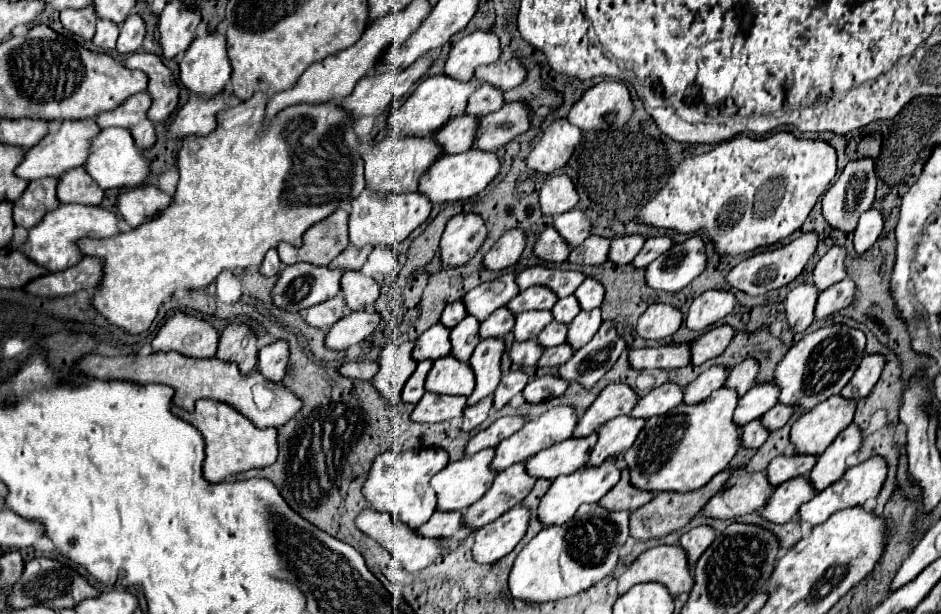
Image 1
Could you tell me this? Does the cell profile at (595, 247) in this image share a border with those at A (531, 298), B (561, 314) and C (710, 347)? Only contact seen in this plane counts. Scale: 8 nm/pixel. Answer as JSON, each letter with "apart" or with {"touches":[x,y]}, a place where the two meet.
{"A":"apart","B":"apart","C":"apart"}

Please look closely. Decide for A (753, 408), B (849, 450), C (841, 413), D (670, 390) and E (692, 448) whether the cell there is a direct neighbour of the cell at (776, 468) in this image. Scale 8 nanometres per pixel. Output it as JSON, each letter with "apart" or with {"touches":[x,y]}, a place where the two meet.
{"A":"apart","B":{"touches":[812,467]},"C":{"touches":[806,454]},"D":"apart","E":"apart"}

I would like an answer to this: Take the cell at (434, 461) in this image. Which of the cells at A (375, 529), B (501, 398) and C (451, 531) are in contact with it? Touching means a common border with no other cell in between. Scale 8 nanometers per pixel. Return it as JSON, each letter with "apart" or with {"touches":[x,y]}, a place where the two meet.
{"A":{"touches":[390,517]},"B":"apart","C":{"touches":[426,520]}}

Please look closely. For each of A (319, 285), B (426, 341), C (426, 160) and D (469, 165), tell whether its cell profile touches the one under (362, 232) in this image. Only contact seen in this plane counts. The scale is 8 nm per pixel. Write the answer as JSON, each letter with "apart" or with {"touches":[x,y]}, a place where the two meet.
{"A":"apart","B":"apart","C":{"touches":[388,193]},"D":{"touches":[425,197]}}

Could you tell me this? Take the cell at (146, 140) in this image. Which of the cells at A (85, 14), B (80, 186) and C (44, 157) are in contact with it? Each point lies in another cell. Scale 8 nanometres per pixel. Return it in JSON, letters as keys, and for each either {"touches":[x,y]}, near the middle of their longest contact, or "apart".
{"A":"apart","B":"apart","C":{"touches":[97,124]}}

